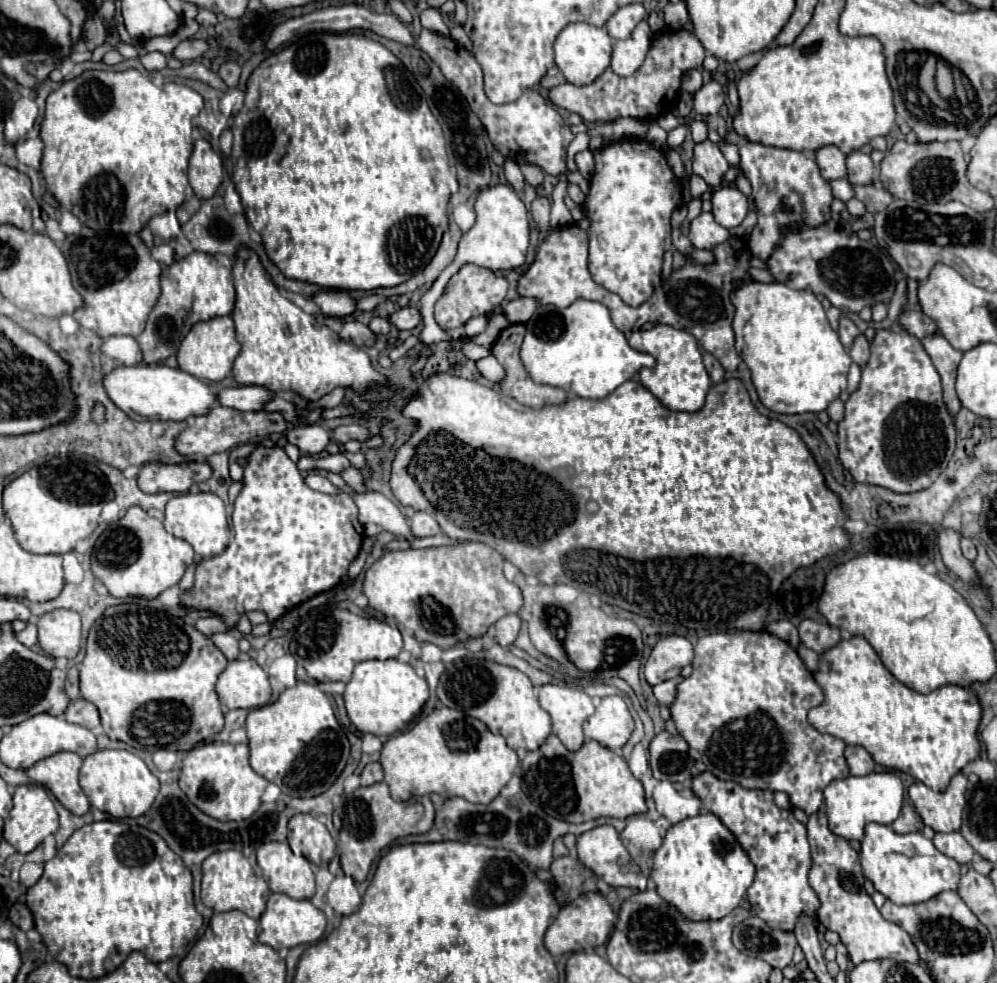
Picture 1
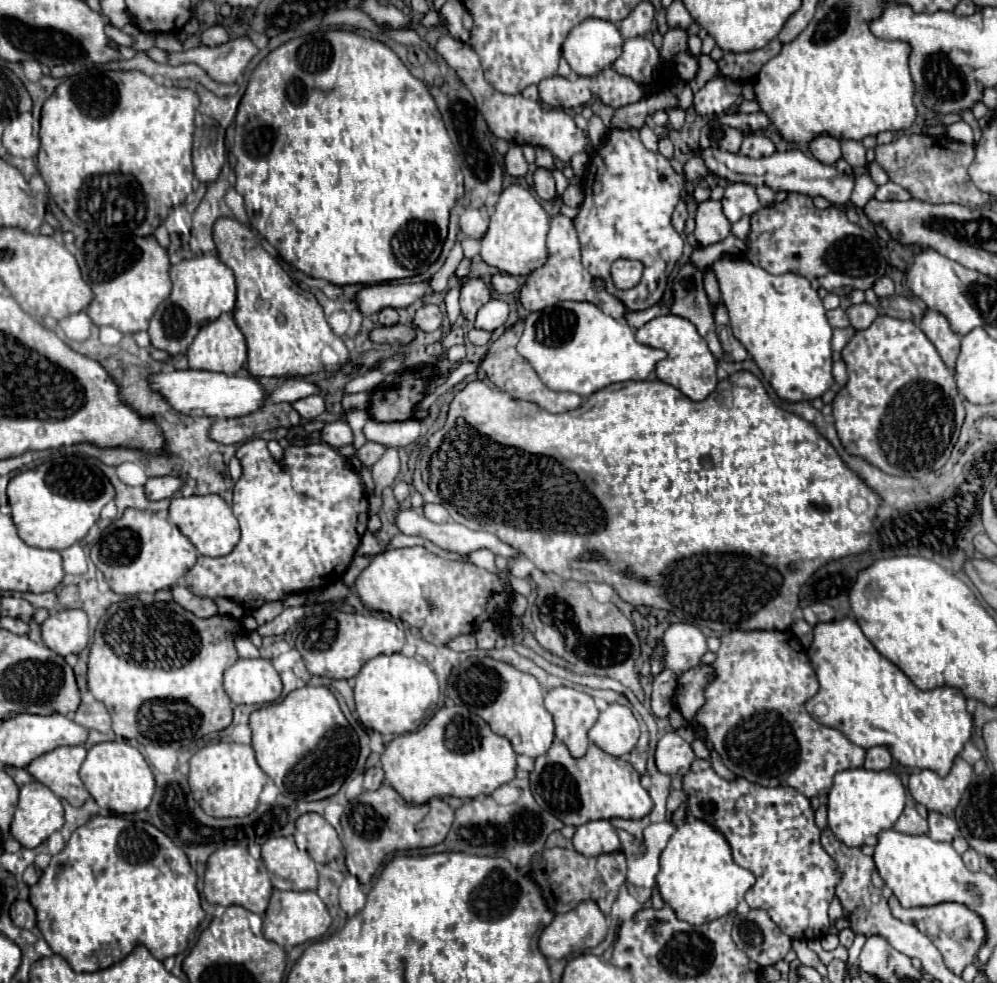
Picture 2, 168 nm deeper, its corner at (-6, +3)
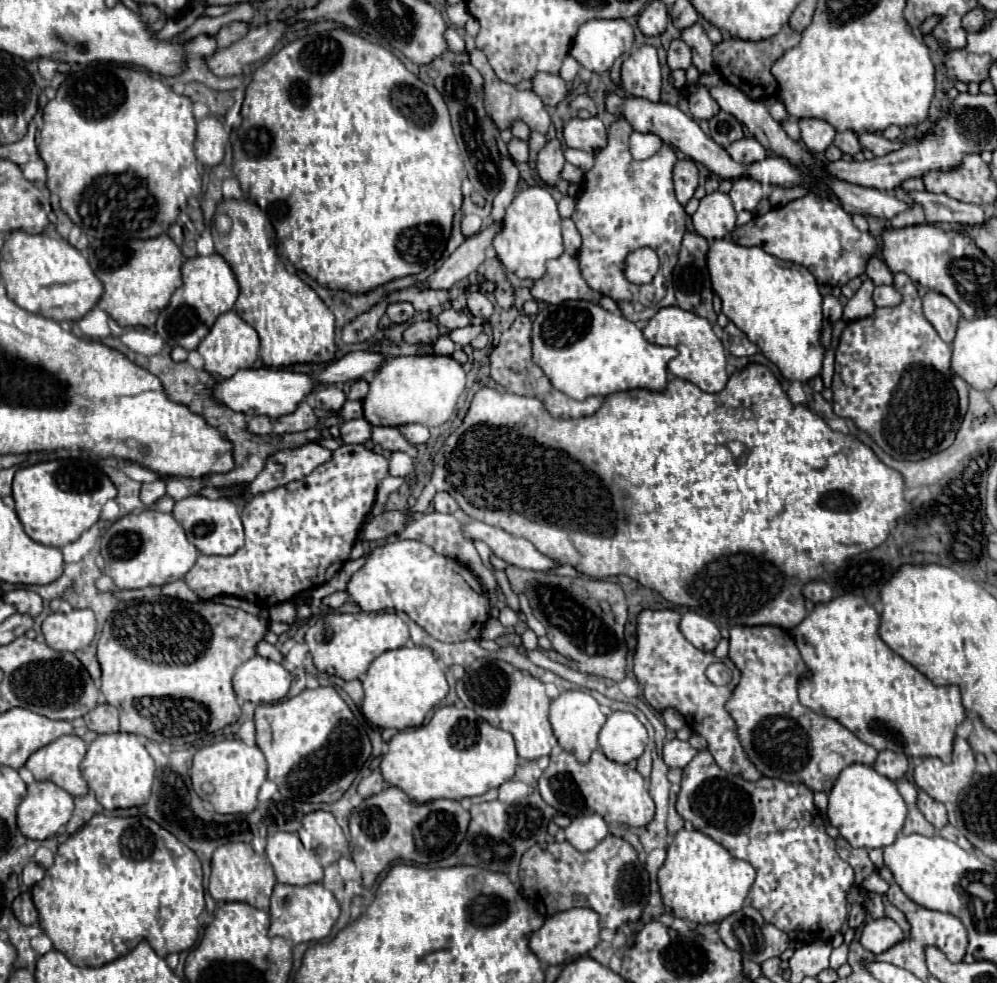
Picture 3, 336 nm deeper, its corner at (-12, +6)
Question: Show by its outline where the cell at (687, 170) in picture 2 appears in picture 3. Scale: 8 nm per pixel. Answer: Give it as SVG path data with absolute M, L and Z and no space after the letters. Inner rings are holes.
M679 160L673 170L675 180L675 194L681 206L687 206L687 202L693 198L695 188L699 184L699 170L693 160Z

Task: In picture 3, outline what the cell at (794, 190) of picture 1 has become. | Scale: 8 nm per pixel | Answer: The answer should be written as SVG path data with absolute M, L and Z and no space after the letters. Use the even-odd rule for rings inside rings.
M745 136L745 138L737 140L737 142L733 142L733 144L727 148L727 152L729 152L735 160L739 160L739 162L755 162L755 160L763 160L763 158L767 156L765 148L763 148L763 146L759 144L759 140L753 138L753 136Z

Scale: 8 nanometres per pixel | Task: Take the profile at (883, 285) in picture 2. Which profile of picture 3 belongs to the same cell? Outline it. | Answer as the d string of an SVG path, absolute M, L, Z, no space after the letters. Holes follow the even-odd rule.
M877 256L869 260L869 264L867 264L867 276L873 280L875 286L891 284L893 282L893 274L887 270L887 266Z

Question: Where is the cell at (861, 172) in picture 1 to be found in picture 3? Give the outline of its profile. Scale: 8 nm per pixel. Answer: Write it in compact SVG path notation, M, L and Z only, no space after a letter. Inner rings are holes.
M851 130L839 132L839 134L835 136L835 146L837 146L843 154L849 154L849 156L855 156L857 152L863 150L863 148L861 148L861 142L859 142L859 136L857 136L855 132L851 132Z

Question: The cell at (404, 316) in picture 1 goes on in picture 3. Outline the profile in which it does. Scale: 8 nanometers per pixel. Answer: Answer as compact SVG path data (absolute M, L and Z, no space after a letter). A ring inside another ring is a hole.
M447 308L437 316L437 322L449 330L455 330L455 328L465 328L469 324L469 318L463 312Z

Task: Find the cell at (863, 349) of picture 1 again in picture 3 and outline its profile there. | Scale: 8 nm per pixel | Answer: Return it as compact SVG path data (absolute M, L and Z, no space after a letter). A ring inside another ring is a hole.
M865 280L863 286L857 290L857 294L845 304L845 312L843 312L843 320L845 322L853 322L859 318L867 318L875 312L875 302L871 302L871 294L873 294L873 282Z

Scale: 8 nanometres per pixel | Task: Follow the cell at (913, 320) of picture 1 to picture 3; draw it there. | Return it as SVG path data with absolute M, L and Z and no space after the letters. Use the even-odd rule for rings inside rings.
M877 286L873 292L873 302L877 306L899 306L903 296L893 286Z

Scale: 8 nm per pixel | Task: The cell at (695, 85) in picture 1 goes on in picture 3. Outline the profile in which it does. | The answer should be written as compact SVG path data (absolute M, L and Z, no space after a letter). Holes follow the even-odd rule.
M673 40L669 50L667 50L667 62L669 62L671 70L677 70L677 68L687 70L693 64L689 46L685 42L681 42L681 40Z

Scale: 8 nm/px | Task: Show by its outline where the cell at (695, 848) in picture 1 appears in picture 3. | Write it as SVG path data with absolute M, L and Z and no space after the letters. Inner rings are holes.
M683 828L675 834L675 840L667 848L667 860L659 870L659 888L665 906L671 908L677 918L695 924L721 922L729 914L737 912L753 882L755 870L749 862L733 858L725 846L695 828Z

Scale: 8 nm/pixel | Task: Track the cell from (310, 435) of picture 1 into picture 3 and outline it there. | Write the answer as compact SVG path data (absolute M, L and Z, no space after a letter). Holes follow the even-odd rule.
M365 418L347 420L341 424L341 440L345 444L363 444L371 438L371 424Z

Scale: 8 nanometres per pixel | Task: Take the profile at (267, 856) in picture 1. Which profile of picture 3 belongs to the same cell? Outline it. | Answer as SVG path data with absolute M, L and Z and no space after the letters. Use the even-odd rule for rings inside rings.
M275 832L267 838L265 854L273 866L277 882L307 886L323 880L323 868L315 854L307 850L297 834Z

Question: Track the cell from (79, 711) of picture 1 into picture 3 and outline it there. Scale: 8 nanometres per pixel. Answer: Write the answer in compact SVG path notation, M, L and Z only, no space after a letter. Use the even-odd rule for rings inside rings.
M97 704L91 712L83 716L85 726L97 734L111 734L119 732L119 712L111 704Z

